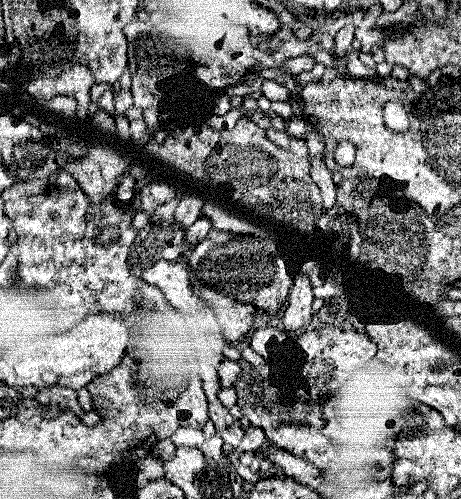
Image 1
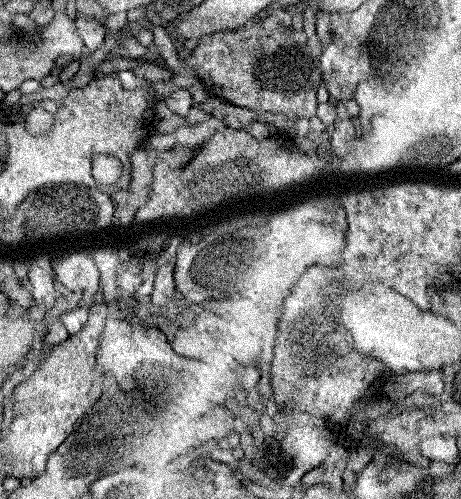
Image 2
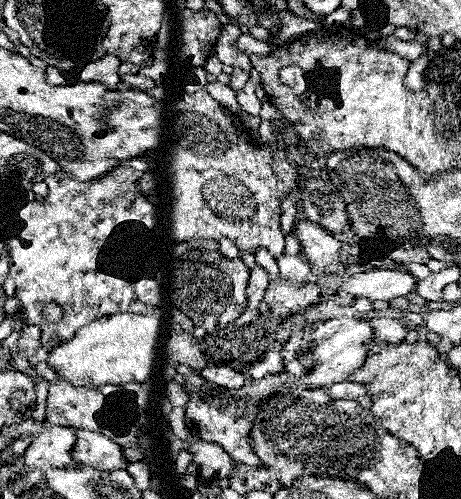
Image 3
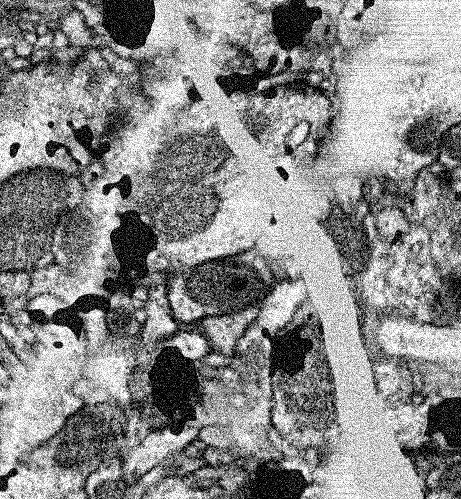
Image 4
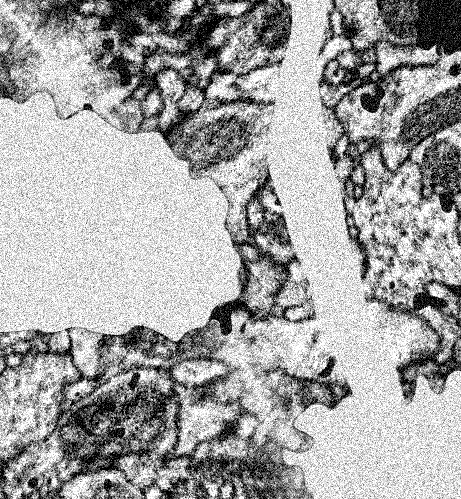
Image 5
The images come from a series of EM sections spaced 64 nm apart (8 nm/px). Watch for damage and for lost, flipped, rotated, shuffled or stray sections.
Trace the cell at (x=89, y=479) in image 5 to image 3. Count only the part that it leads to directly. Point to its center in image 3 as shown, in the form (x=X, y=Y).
(x=320, y=498)

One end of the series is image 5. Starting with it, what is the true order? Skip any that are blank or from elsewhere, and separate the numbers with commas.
5, 3, 2, 1, 4

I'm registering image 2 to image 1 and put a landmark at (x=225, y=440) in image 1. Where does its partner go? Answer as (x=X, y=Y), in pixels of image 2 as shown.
(x=256, y=423)

